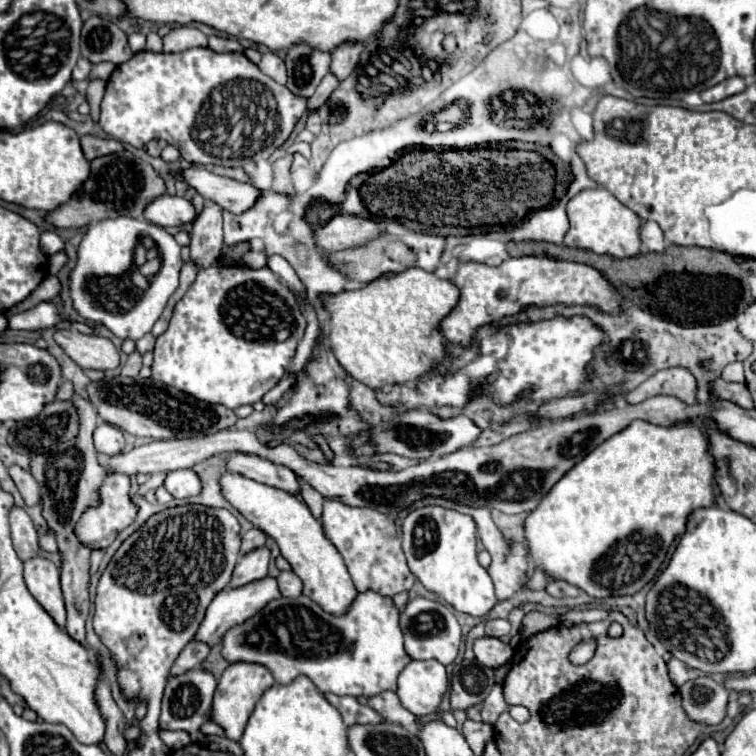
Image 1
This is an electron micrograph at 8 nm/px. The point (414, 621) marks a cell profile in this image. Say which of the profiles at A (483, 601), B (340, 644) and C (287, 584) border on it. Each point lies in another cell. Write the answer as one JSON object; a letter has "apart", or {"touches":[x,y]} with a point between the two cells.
{"A":{"touches":[445,603]},"B":{"touches":[402,638]},"C":"apart"}

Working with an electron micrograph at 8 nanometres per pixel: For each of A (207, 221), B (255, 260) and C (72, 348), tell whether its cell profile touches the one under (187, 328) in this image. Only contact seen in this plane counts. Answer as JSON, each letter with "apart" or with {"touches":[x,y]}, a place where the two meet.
{"A":{"touches":[208,267]},"B":{"touches":[251,268]},"C":"apart"}

